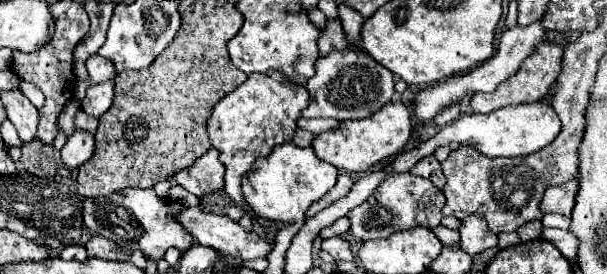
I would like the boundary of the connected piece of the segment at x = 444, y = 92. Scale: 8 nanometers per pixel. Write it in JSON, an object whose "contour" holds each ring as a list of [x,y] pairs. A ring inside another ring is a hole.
{"contour":[[[535,22],[531,26],[523,26],[523,28],[515,26],[511,30],[505,30],[505,34],[499,40],[499,48],[495,50],[495,54],[489,60],[485,60],[485,64],[479,64],[477,68],[473,68],[473,70],[469,70],[465,74],[459,74],[459,76],[453,76],[453,78],[449,78],[449,80],[445,80],[441,84],[435,84],[435,86],[431,86],[431,88],[427,88],[427,90],[423,90],[423,92],[419,92],[415,96],[413,106],[415,106],[417,122],[425,124],[425,122],[433,120],[435,114],[439,114],[445,106],[461,102],[463,96],[467,96],[467,94],[473,94],[473,92],[493,92],[503,80],[507,80],[509,76],[513,76],[519,70],[521,62],[543,40],[545,40],[545,28],[541,28],[539,22]]]}

